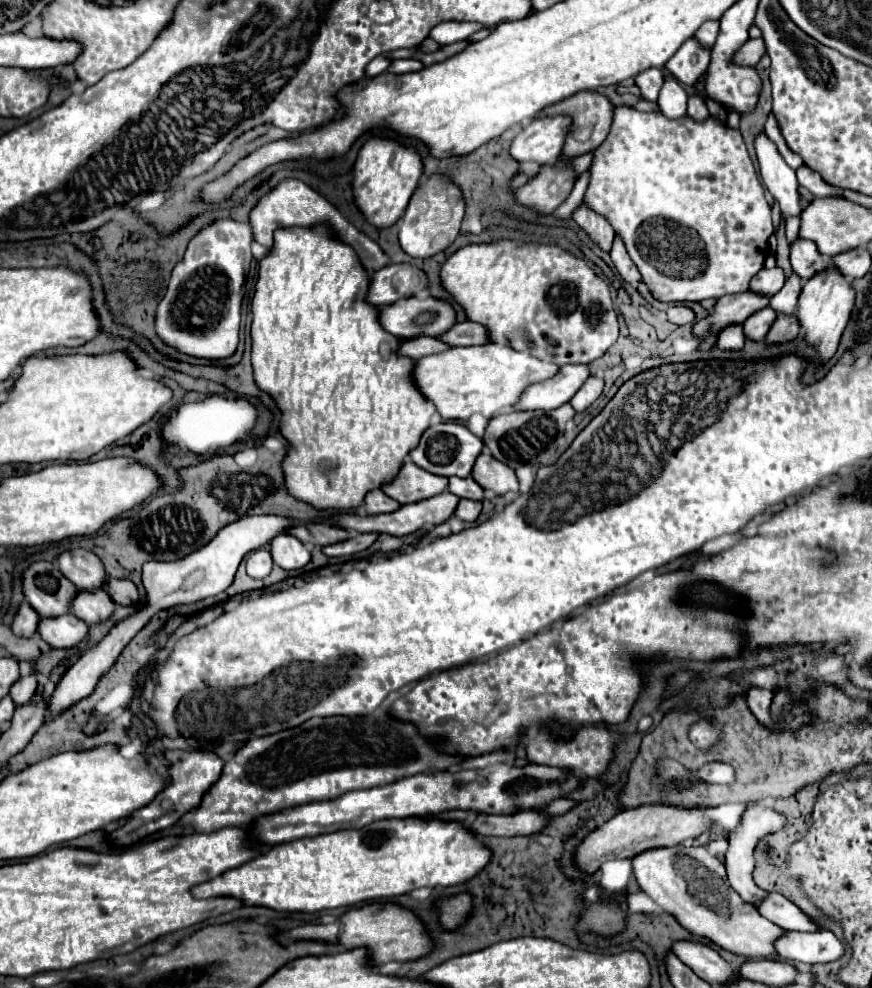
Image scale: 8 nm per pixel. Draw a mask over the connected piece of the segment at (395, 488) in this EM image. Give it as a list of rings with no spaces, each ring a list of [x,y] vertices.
[[[405,460],[399,474],[391,482],[383,484],[381,490],[385,490],[385,494],[389,494],[399,504],[411,504],[417,500],[437,496],[445,492],[445,488],[447,488],[445,476],[423,472],[421,468],[417,468],[417,464]]]

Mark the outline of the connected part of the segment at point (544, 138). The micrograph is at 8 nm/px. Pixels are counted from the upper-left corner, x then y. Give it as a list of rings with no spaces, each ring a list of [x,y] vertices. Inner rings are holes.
[[[567,114],[541,116],[527,124],[521,134],[513,138],[511,154],[517,162],[551,164],[565,146],[565,138],[571,132],[573,118]]]

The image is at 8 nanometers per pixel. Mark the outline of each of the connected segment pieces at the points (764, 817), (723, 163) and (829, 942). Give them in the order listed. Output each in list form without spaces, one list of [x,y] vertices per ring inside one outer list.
[[[755,806],[755,808],[749,808],[745,810],[743,818],[741,818],[741,826],[729,836],[729,850],[725,854],[725,866],[727,866],[727,876],[729,876],[729,884],[731,888],[749,904],[759,904],[763,902],[769,892],[759,888],[753,878],[751,878],[751,870],[753,870],[753,850],[757,846],[757,840],[761,840],[763,836],[771,834],[771,832],[777,832],[781,830],[785,824],[785,818],[781,814],[777,814],[773,808],[769,806]]]
[[[619,106],[615,110],[615,118],[613,118],[609,136],[595,150],[595,158],[591,164],[591,182],[589,182],[589,188],[587,188],[583,200],[593,210],[607,216],[607,220],[611,222],[615,232],[623,238],[631,260],[635,262],[635,266],[639,268],[639,272],[643,276],[643,282],[649,286],[653,296],[663,302],[701,302],[705,298],[721,298],[725,294],[745,292],[745,290],[749,290],[749,280],[761,270],[765,256],[769,252],[767,240],[773,234],[773,220],[771,220],[771,208],[765,198],[765,188],[753,168],[753,162],[749,158],[749,152],[745,148],[741,132],[735,128],[729,128],[725,122],[721,122],[715,116],[709,116],[705,122],[697,122],[691,116],[671,120],[661,110],[637,112],[637,110]]]
[[[791,932],[777,942],[777,954],[785,960],[805,964],[827,964],[845,954],[843,944],[833,932]]]

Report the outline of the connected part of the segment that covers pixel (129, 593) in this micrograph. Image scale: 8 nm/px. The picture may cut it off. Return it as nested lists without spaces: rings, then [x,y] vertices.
[[[109,580],[109,596],[113,596],[113,600],[119,606],[137,606],[139,604],[139,590],[131,580]]]

